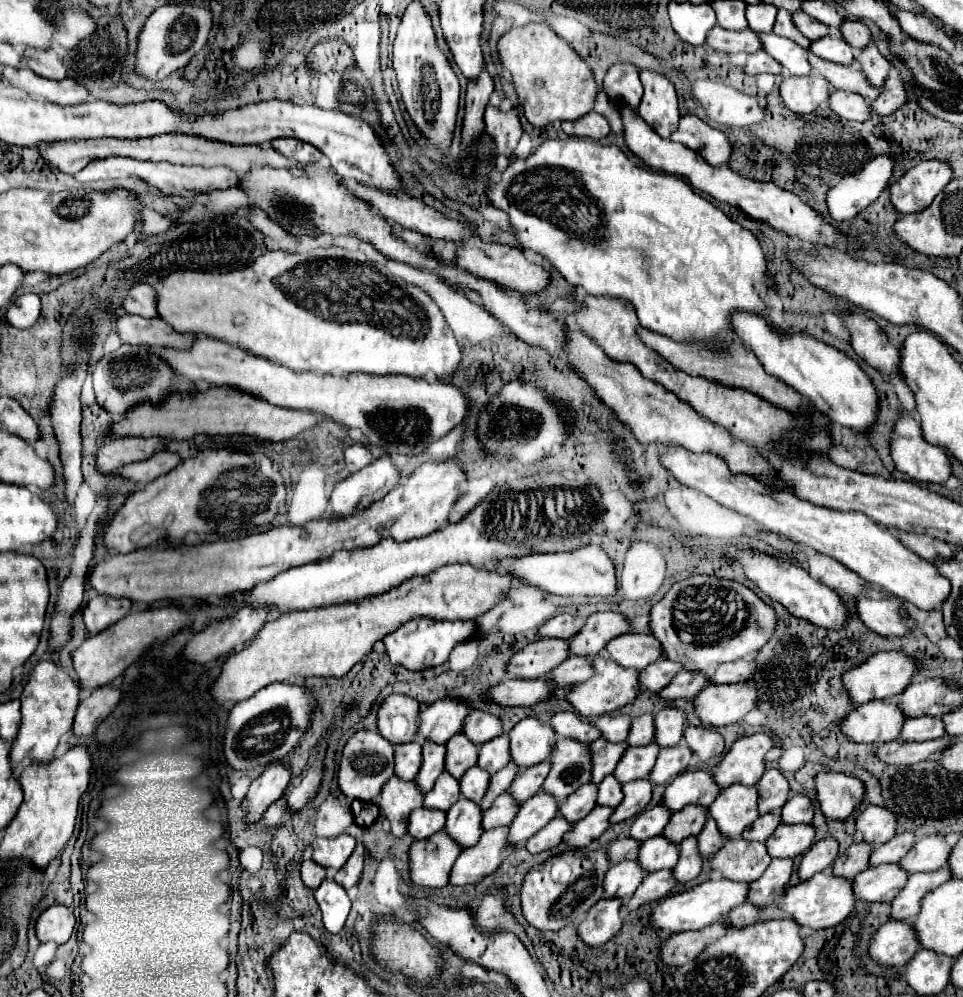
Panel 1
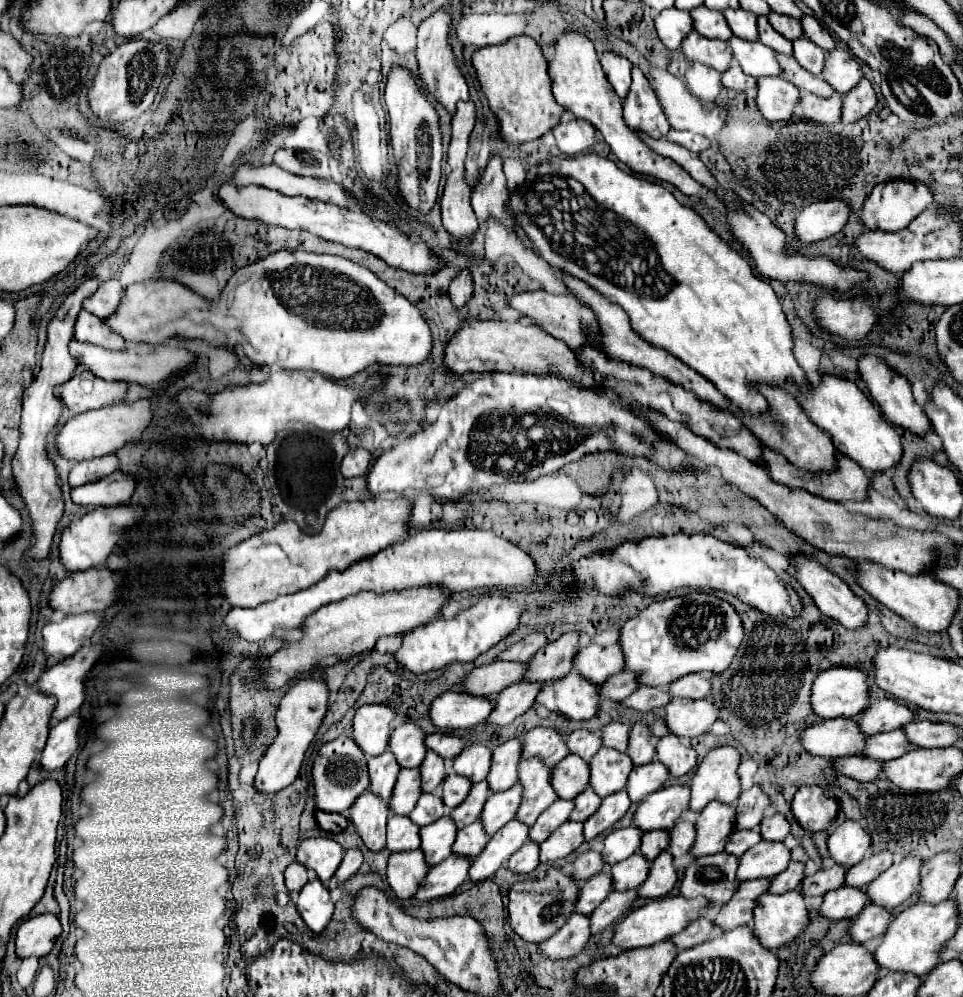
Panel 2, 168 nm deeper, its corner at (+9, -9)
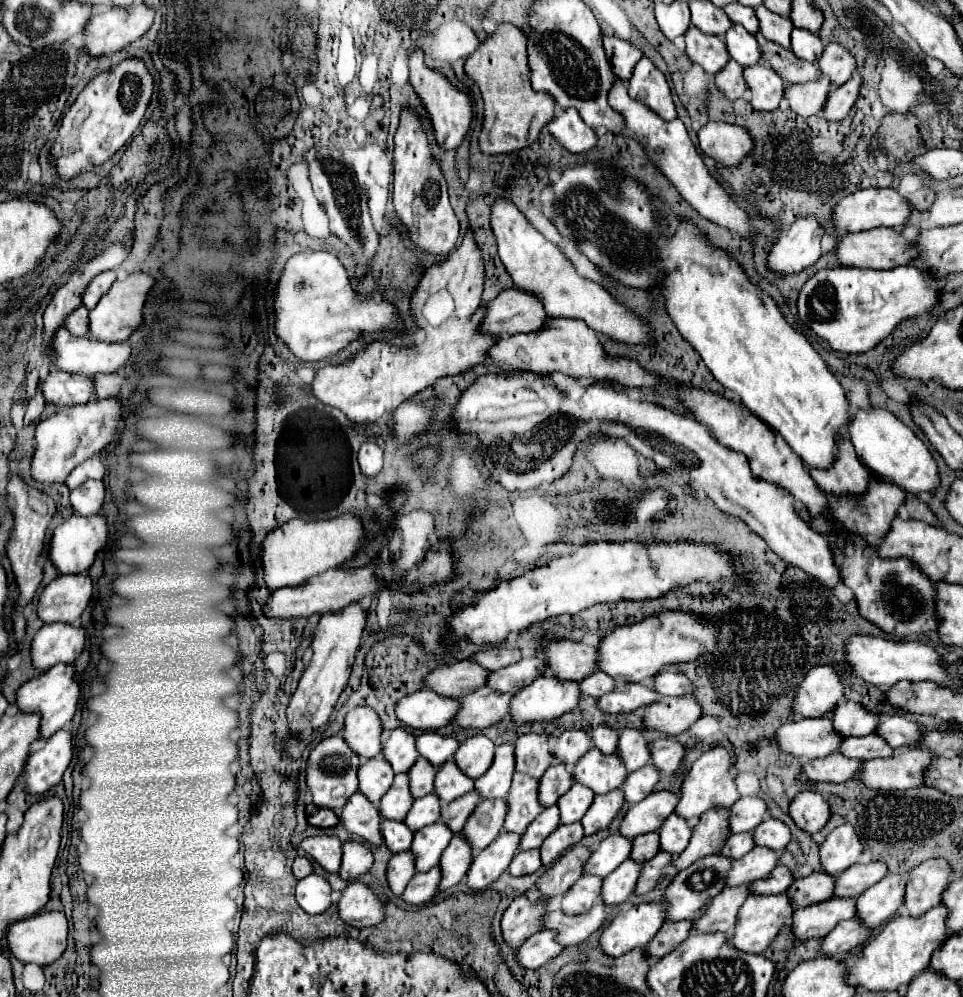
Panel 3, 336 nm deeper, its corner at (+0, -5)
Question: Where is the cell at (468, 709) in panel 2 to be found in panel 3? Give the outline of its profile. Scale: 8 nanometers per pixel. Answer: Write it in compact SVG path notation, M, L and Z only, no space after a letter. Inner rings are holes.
M422 688L396 702L396 718L402 726L416 730L438 730L452 722L456 714L456 700L436 696Z

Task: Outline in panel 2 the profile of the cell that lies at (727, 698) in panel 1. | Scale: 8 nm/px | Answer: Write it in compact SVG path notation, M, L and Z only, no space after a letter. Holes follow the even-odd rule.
M675 698L665 706L665 722L679 738L695 738L705 734L719 718L719 708L707 698L683 700Z

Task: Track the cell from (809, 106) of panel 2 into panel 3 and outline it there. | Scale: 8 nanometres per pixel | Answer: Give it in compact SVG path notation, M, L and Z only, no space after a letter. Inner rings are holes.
M822 76L820 80L804 82L804 84L788 84L784 92L784 100L788 102L790 110L800 114L800 116L820 116L824 104L826 104L826 94L830 90L830 80L828 76Z

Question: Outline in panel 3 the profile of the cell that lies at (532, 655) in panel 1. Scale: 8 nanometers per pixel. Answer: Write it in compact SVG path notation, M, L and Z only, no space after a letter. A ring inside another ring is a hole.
M462 660L456 664L434 668L430 674L424 676L424 688L444 698L460 698L484 686L486 678L488 670L484 670L472 660Z

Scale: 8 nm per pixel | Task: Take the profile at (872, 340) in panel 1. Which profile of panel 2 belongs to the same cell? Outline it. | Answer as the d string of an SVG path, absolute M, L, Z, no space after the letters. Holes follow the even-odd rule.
M877 354L861 356L859 358L859 376L867 384L867 390L873 396L873 400L879 402L879 406L881 406L881 410L889 422L903 426L903 428L911 430L913 434L923 434L929 428L929 420L923 414L923 408L915 402L915 398L911 394L909 380L905 380L905 376L901 376L897 370L889 368L881 356L877 356Z

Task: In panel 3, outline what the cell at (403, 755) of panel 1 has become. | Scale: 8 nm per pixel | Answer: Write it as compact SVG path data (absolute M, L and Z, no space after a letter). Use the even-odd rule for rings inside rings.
M376 756L376 758L360 764L360 772L358 772L360 788L358 788L358 792L362 792L372 804L378 804L380 798L390 788L392 780L394 780L392 766L382 756Z

